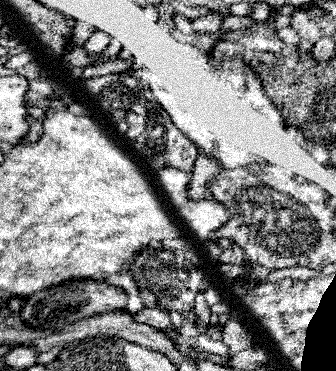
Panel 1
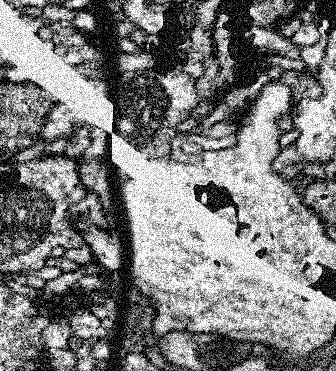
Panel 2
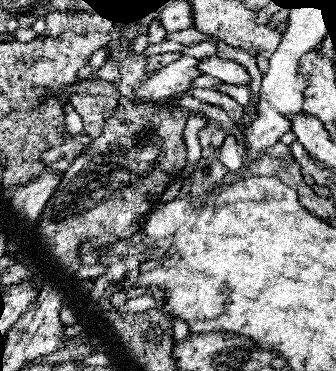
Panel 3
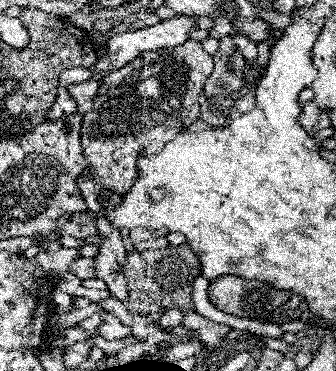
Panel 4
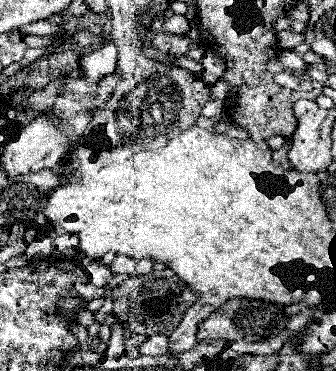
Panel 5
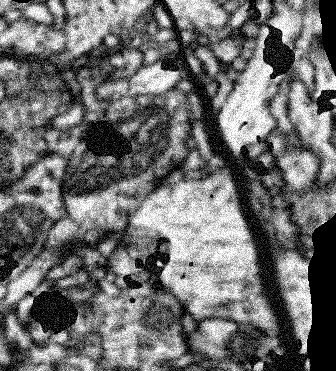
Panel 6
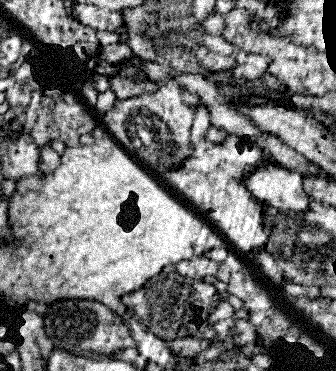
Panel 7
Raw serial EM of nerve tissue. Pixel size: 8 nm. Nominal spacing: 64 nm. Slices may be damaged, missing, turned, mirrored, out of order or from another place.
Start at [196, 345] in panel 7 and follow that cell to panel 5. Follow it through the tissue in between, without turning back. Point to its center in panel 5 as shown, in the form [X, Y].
[157, 345]

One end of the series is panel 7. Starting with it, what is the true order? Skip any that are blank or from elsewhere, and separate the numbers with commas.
7, 5, 1, 2, 4, 6, 3

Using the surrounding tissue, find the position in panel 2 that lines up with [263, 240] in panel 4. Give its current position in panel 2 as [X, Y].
[223, 295]

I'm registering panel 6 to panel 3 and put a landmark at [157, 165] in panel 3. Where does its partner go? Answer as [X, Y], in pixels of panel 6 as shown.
[153, 159]

